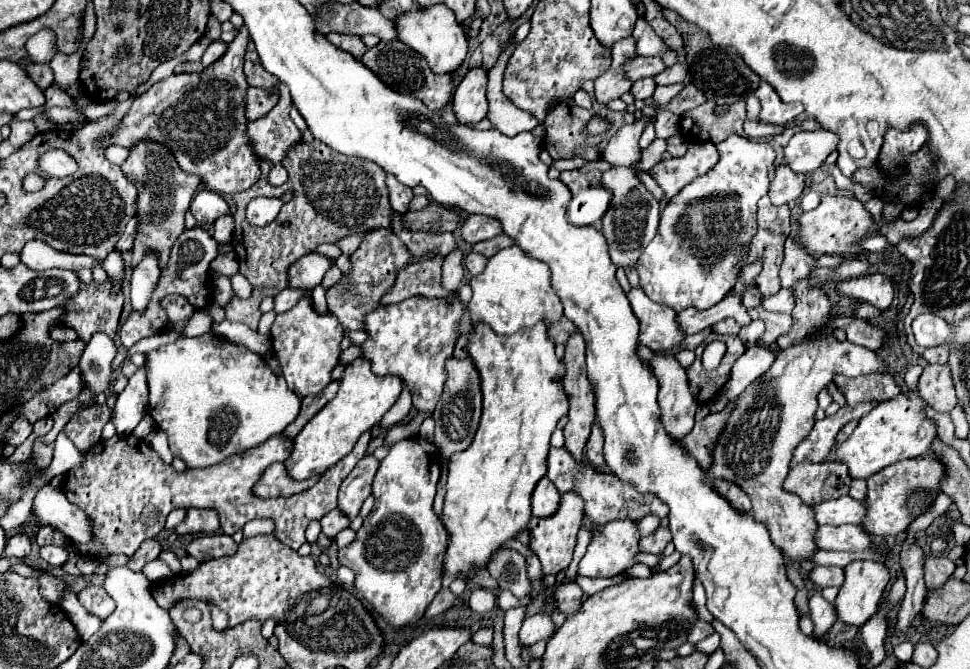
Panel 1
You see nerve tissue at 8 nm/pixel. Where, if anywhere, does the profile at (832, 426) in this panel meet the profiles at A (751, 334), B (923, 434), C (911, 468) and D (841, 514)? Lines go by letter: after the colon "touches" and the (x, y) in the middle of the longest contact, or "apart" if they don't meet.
A: apart
B: touches (867, 412)
C: apart
D: apart

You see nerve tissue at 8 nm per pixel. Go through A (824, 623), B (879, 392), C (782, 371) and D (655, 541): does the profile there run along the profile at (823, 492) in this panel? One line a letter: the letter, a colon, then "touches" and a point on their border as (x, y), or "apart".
A: apart
B: apart
C: touches (794, 493)
D: apart

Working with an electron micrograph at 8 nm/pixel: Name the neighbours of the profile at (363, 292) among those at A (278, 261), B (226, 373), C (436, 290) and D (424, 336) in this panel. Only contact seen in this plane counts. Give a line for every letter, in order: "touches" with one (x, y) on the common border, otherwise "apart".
A: touches (377, 228)
B: apart
C: touches (393, 283)
D: touches (367, 313)

